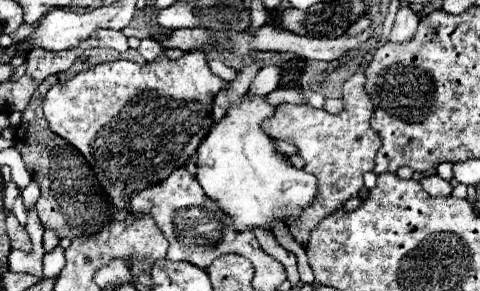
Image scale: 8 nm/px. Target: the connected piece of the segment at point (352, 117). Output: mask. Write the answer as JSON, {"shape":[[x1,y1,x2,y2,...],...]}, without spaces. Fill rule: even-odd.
{"shape":[[372,48,366,58,362,68,344,84,342,92,344,92,344,106,346,110,340,114,328,114,326,110,316,110,312,106,292,106,292,104,282,104,274,118,268,120,268,124,264,124,264,130,272,136,272,138,282,138,294,146,300,148,300,154,306,162,304,170,314,174,318,178,318,198,312,206,306,208,306,212,302,212,302,220,300,226,290,228,290,232,294,236,298,236,298,240,304,244,312,232,312,228,316,228,316,224,320,220,324,220,326,216,330,216,332,212,336,212,338,208,344,206,346,200,356,198,360,188,362,188,362,174,370,172,374,168,374,156,382,144,380,136,370,128,370,118,374,112,374,106,370,102,370,96,364,90,364,68,370,64,372,54,376,52,376,48]]}

